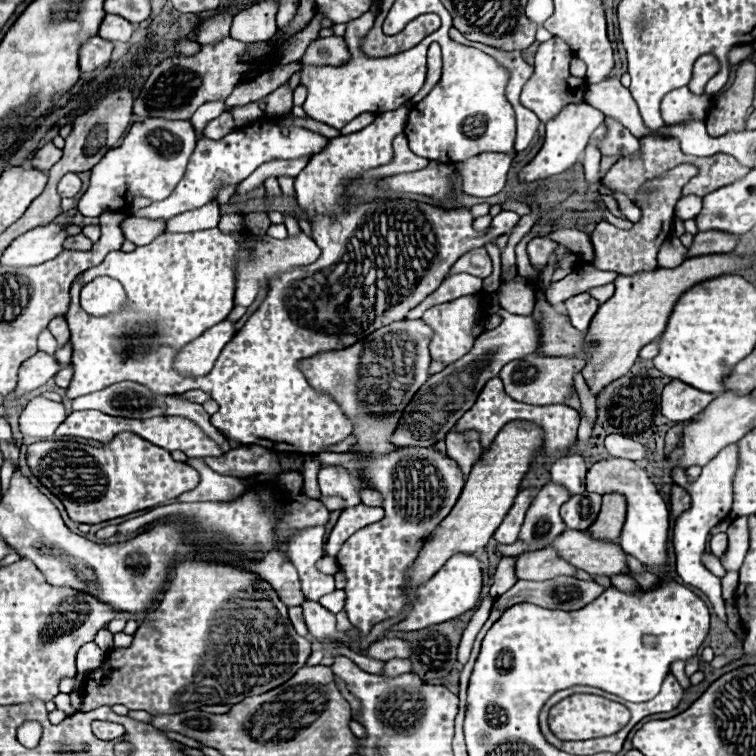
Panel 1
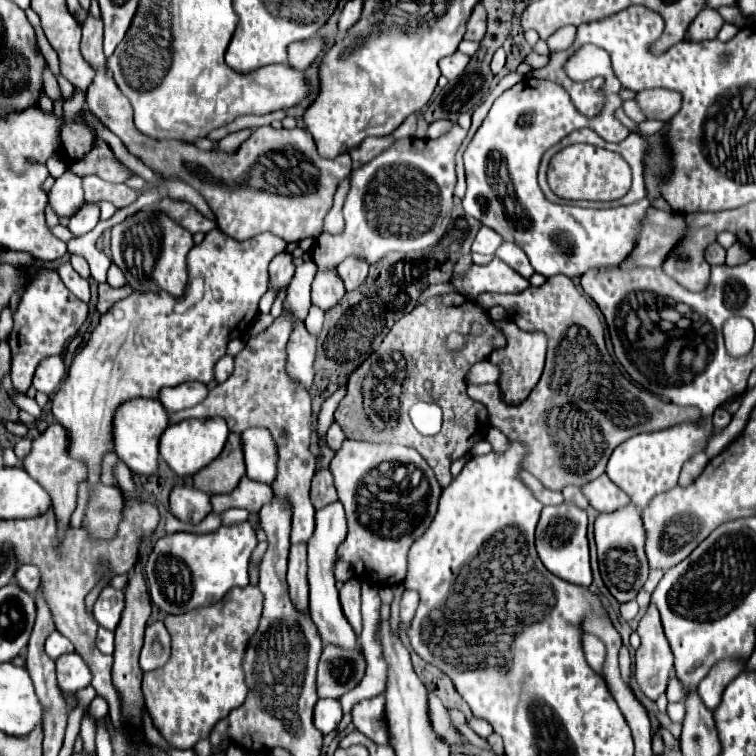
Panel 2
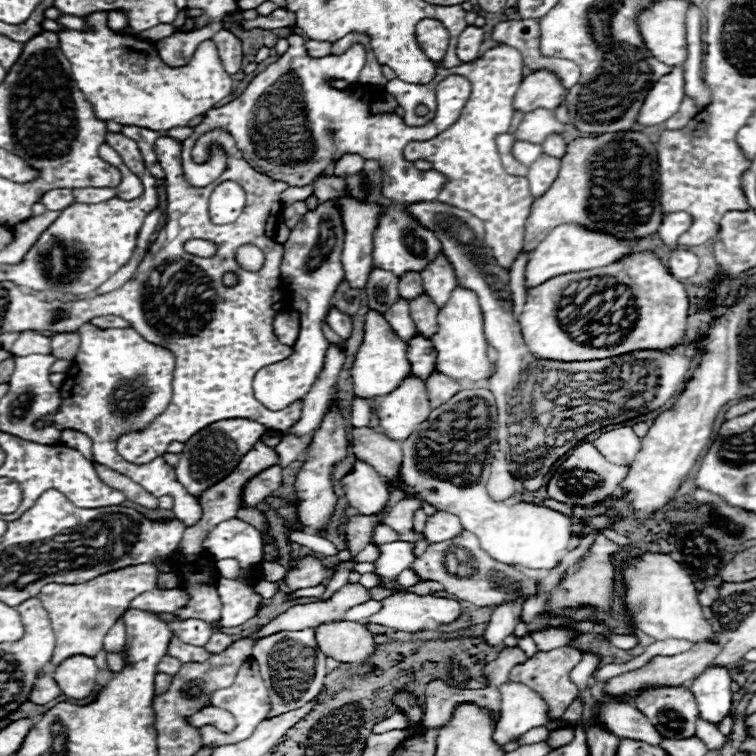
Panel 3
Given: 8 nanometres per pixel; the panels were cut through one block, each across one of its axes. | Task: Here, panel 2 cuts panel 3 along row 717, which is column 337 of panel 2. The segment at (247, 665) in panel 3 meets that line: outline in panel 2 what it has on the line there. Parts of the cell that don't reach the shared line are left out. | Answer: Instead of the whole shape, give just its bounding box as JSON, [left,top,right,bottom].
[312,124,466,270]

